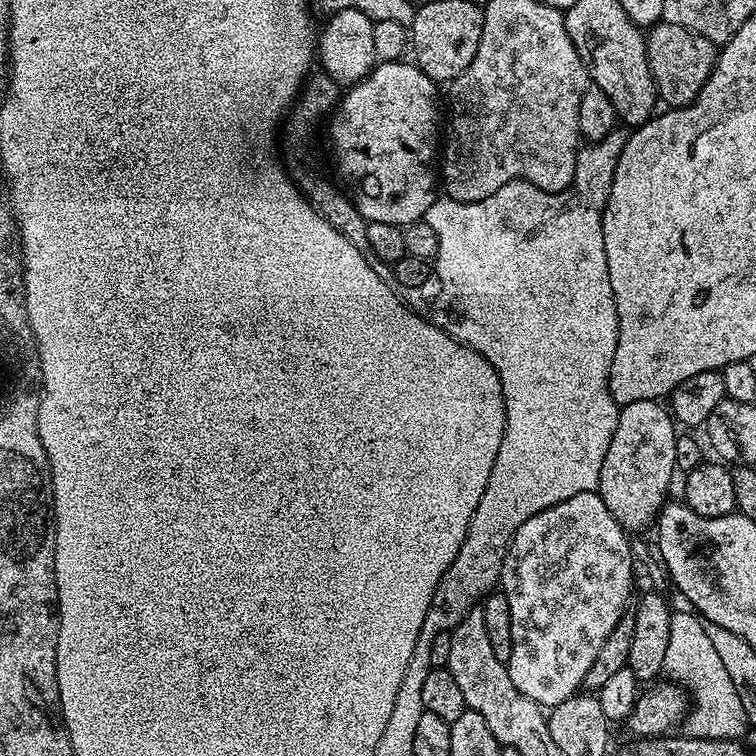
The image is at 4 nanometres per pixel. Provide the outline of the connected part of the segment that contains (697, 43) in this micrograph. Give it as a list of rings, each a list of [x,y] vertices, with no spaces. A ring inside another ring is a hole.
[[[661,22],[647,29],[646,54],[650,62],[650,74],[656,83],[661,101],[668,108],[684,108],[693,104],[716,65],[717,45],[677,24]]]

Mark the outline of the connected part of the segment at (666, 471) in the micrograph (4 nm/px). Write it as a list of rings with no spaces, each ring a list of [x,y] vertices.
[[[657,400],[623,405],[610,449],[603,459],[597,492],[610,514],[627,532],[649,527],[655,521],[667,503],[670,482],[676,474],[674,442],[678,430],[669,409],[662,405]]]

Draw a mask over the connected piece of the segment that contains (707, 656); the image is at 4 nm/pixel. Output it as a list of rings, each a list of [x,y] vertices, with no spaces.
[[[673,611],[670,618],[670,646],[666,646],[663,670],[663,675],[669,676],[667,679],[690,697],[683,731],[699,740],[740,740],[750,731],[746,706],[742,706],[742,698],[738,698],[726,666],[722,666],[722,658],[718,658],[714,646],[710,646],[710,638],[706,638],[704,620],[695,611],[687,611]]]

